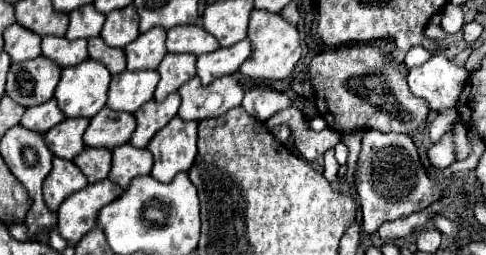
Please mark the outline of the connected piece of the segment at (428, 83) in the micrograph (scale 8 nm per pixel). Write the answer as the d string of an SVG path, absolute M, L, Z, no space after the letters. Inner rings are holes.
M440 49L424 65L408 69L408 85L416 97L428 101L432 111L442 111L446 107L456 107L468 75L466 69L456 67Z

